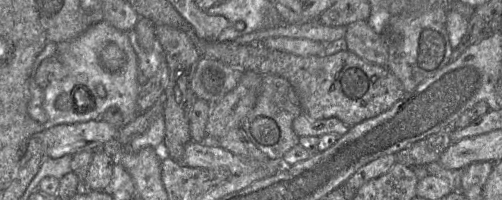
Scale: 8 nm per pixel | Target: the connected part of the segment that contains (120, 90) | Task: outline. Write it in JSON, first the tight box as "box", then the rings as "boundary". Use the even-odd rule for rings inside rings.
{"box":[42,21,143,125],"boundary":[[[107,21],[95,23],[77,38],[57,44],[55,57],[63,65],[65,76],[61,80],[49,82],[43,90],[42,107],[47,116],[47,125],[99,120],[110,107],[115,107],[120,111],[124,124],[143,113],[137,107],[137,97],[142,86],[138,82],[138,59],[130,44],[128,32],[118,30]],[[112,43],[119,46],[126,54],[125,65],[116,72],[106,70],[100,61],[102,49]],[[62,95],[71,95],[74,109],[78,110],[63,111],[56,108],[56,102]]]}

